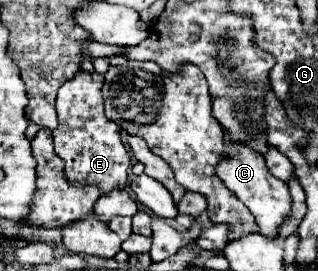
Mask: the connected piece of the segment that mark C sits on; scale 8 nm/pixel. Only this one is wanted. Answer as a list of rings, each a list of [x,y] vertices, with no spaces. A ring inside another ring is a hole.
[[[228,143],[228,159],[224,159],[216,167],[218,177],[224,181],[224,185],[250,209],[250,213],[256,217],[256,223],[260,227],[260,233],[268,239],[278,237],[280,225],[290,217],[292,197],[288,193],[288,185],[280,179],[276,179],[268,167],[264,157],[258,157],[252,149],[246,149],[246,145],[230,145]]]

